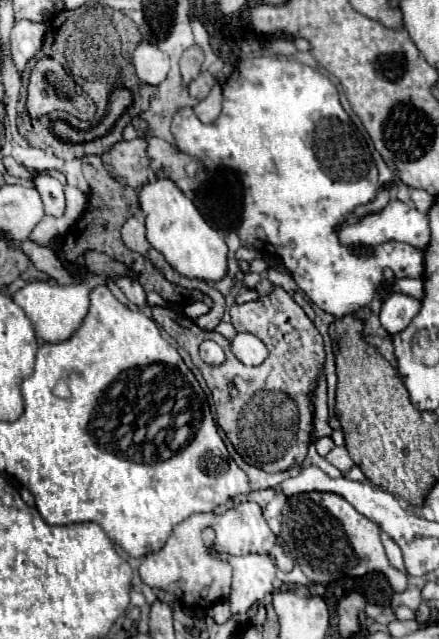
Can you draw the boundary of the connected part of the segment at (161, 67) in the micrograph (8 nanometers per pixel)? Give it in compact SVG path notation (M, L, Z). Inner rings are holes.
M141 43L131 57L137 77L145 85L159 85L169 71L169 57L151 43Z

